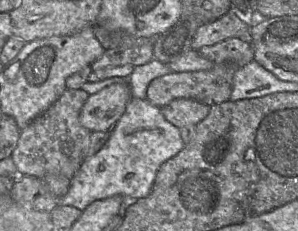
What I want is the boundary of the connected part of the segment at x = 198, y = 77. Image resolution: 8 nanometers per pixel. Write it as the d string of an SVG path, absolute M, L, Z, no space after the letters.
M228 38L211 46L203 46L197 50L204 58L213 62L210 70L192 72L172 72L153 79L147 88L147 99L161 108L175 99L194 99L208 106L228 101L233 89L235 72L254 60L251 42L240 38Z

